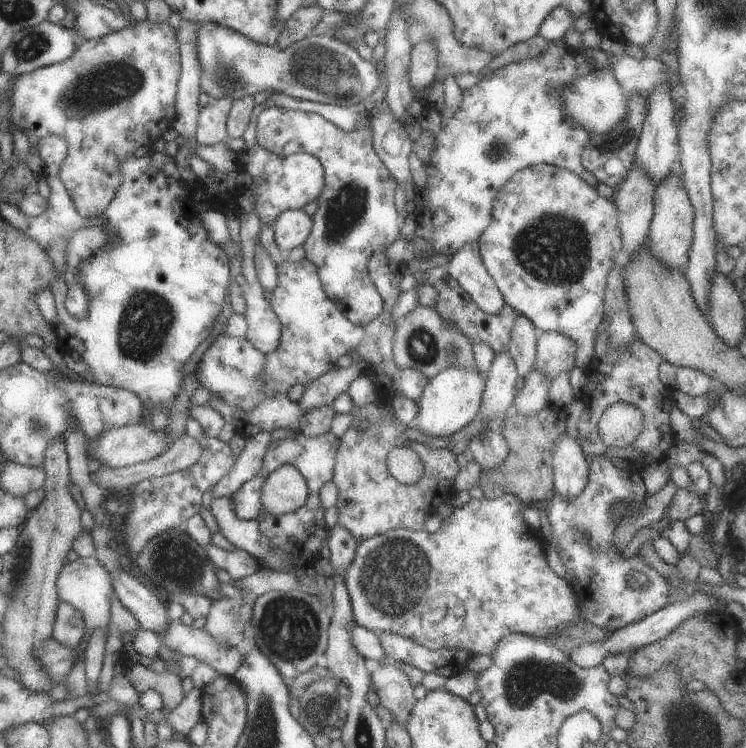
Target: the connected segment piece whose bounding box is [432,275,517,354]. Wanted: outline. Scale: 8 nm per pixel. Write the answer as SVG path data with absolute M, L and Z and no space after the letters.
M447 275L441 278L441 280L437 280L432 288L437 294L435 304L433 304L432 308L439 314L440 318L447 320L447 322L453 322L453 326L455 326L463 336L467 336L471 344L475 344L475 342L485 342L485 344L493 350L494 354L500 354L507 350L507 338L509 338L509 332L511 332L511 326L513 326L513 318L517 316L515 310L504 305L503 308L499 310L499 314L495 314L495 316L484 314L471 302L469 296L461 290L457 282L454 282Z

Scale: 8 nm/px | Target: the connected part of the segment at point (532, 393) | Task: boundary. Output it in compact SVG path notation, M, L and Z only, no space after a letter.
M535 370L530 371L523 380L523 386L512 399L515 415L529 418L545 407L549 378L541 376Z

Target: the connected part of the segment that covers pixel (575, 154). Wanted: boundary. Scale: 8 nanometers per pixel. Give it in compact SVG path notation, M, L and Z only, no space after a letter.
M559 39L549 44L549 48L543 50L539 56L507 64L485 75L481 82L477 82L475 86L462 92L459 108L451 116L447 125L439 130L438 143L431 150L429 164L425 167L427 186L421 190L419 198L423 200L425 206L435 208L435 210L429 210L435 216L429 216L429 222L431 222L429 230L425 228L413 230L411 237L407 238L413 246L414 256L419 256L423 250L427 250L428 257L435 254L451 257L455 250L458 250L459 246L463 246L465 242L478 241L479 234L482 234L487 224L491 222L494 192L503 186L503 182L491 182L491 160L493 158L503 178L513 176L517 170L522 170L525 166L544 163L573 172L579 178L583 178L583 181L587 182L591 188L596 188L598 181L591 172L583 168L580 162L581 152L587 145L589 134L581 126L571 122L555 100L555 90L567 86L569 82L573 82L575 78L587 72L592 72L589 64L585 64L585 60L579 54L571 51Z

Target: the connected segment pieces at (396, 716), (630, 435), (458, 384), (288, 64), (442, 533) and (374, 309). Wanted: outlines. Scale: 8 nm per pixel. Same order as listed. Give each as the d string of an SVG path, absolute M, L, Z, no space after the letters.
M387 660L385 666L377 666L371 674L371 686L377 694L379 706L389 711L392 722L405 725L407 716L416 700L412 696L413 686L408 677L395 666L392 660Z
M614 403L601 412L596 428L605 446L626 447L641 432L641 412L629 404Z
M449 366L429 379L417 400L414 428L431 438L444 438L472 422L477 415L485 378L477 374L474 366L467 370L462 367Z
M213 23L205 24L205 26L199 25L197 32L195 32L195 50L197 50L199 68L201 68L199 90L204 94L209 94L212 98L227 96L227 98L233 98L233 101L245 96L252 96L261 91L270 91L271 93L282 93L298 100L348 106L343 102L347 102L357 90L355 68L359 64L367 64L367 61L359 62L360 57L351 46L326 35L306 35L298 42L279 50L279 48L275 48L275 45L268 46L255 43L249 38L233 32L233 30L227 30L223 26Z
M503 494L492 498L469 498L460 508L452 508L451 514L441 520L439 528L433 533L419 530L408 530L407 528L395 528L387 530L387 533L373 536L359 543L354 551L351 564L343 571L343 585L347 590L350 602L351 618L353 624L365 630L371 630L375 634L385 632L411 638L412 642L427 648L428 650L442 650L445 648L467 650L472 656L489 655L495 648L495 644L510 633L527 634L530 636L546 637L553 630L563 629L580 620L579 610L575 606L575 596L571 586L565 580L559 578L545 562L543 558L544 542L540 540L533 530L525 524L521 518L521 506L523 504L513 494Z
M268 107L256 120L256 142L278 156L307 153L321 162L324 184L317 196L317 210L311 216L311 234L301 244L305 258L315 266L317 278L327 299L353 325L365 325L379 314L382 301L367 276L367 258L379 246L389 246L398 236L401 217L394 206L395 180L375 154L371 145L371 128L339 129L319 114L295 111L283 107Z

